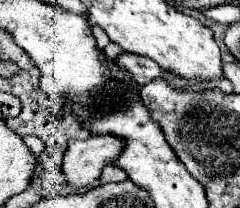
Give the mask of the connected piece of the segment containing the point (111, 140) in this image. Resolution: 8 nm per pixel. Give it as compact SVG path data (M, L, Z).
M91 135L85 141L69 141L63 159L65 179L75 189L95 183L101 175L101 169L111 165L119 151L123 151L123 143L119 143L115 135Z

